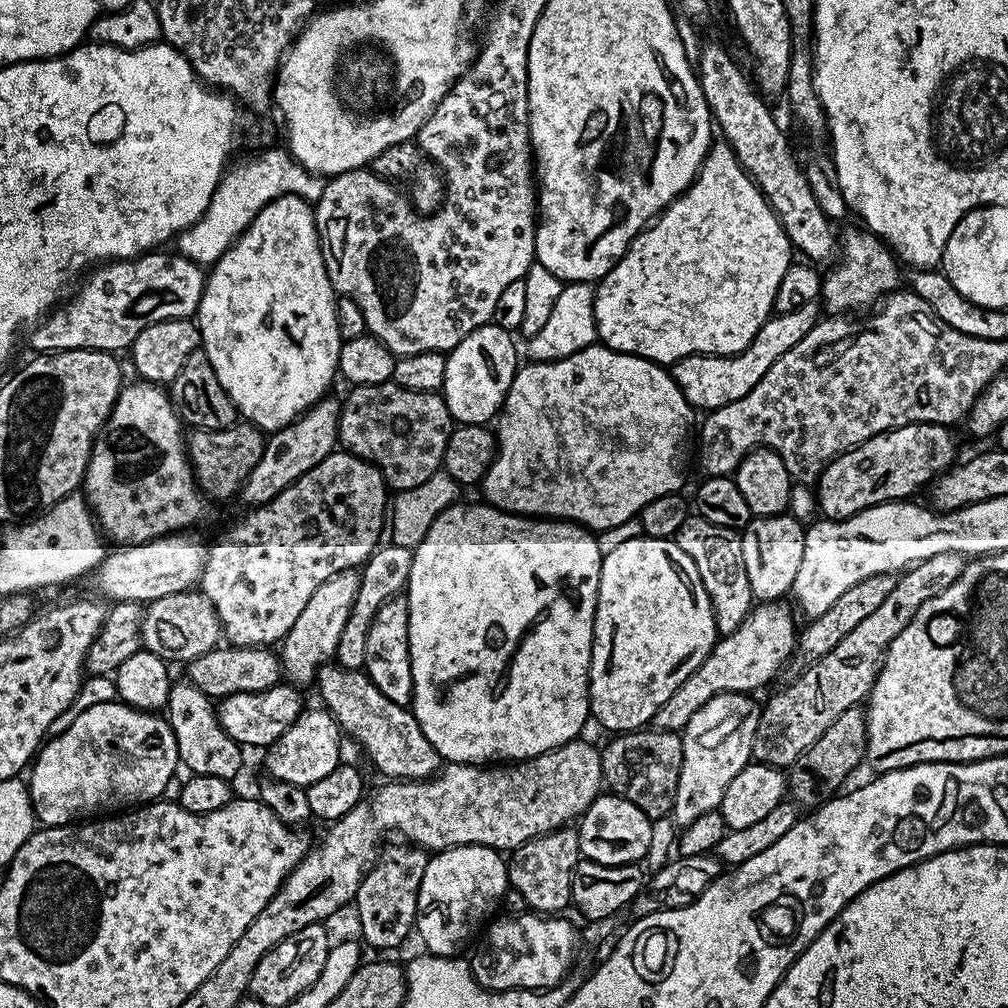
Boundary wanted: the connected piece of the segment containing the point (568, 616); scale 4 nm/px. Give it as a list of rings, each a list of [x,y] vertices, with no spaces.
[[[457,502],[448,507],[426,530],[426,538],[414,549],[412,565],[408,575],[408,649],[410,650],[410,666],[412,667],[412,703],[410,705],[416,716],[418,726],[422,726],[422,734],[430,738],[430,746],[445,761],[454,764],[478,764],[487,765],[489,762],[519,762],[532,760],[535,756],[541,756],[543,752],[549,752],[560,746],[565,740],[575,740],[584,728],[584,723],[590,720],[590,701],[588,698],[588,667],[592,665],[592,635],[594,634],[594,622],[596,621],[596,599],[598,598],[598,586],[600,585],[600,561],[602,555],[599,552],[597,537],[589,529],[573,524],[566,520],[555,518],[533,518],[530,516],[517,516],[514,512],[503,512],[501,508],[493,508],[487,502],[480,504],[463,504]]]

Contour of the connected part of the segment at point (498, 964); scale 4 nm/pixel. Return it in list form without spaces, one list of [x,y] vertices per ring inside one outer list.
[[[525,910],[515,914],[504,914],[501,917],[501,920],[494,921],[488,929],[487,927],[483,929],[484,937],[482,932],[476,953],[470,956],[472,976],[480,983],[480,987],[490,992],[557,987],[572,964],[572,955],[576,952],[576,940],[578,944],[578,928],[575,928],[570,921],[563,920],[565,917],[560,914],[541,914]]]

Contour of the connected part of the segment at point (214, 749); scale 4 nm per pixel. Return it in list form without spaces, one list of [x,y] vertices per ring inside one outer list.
[[[177,679],[168,691],[166,719],[176,739],[180,764],[188,767],[187,771],[191,775],[210,774],[210,778],[235,781],[235,776],[240,772],[242,748],[232,741],[226,730],[222,730],[220,720],[216,717],[213,697],[202,694],[202,690],[198,690],[198,686],[194,686],[191,680]]]

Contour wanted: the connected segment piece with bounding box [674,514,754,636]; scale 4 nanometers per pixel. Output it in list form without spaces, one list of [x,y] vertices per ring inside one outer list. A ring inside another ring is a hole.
[[[692,514],[686,522],[682,522],[674,539],[677,546],[694,558],[694,566],[698,566],[702,586],[706,586],[706,594],[712,603],[717,633],[728,636],[738,630],[754,607],[750,578],[746,578],[746,562],[742,562],[740,532],[735,528],[714,526],[714,522],[706,522],[706,518]]]

